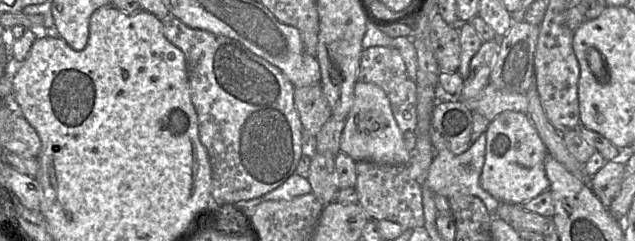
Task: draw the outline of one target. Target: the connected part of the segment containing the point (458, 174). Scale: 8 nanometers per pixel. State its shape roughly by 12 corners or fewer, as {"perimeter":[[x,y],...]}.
{"perimeter":[[487,131],[462,154],[435,153],[432,194],[480,198],[495,217],[500,202],[480,185]]}

